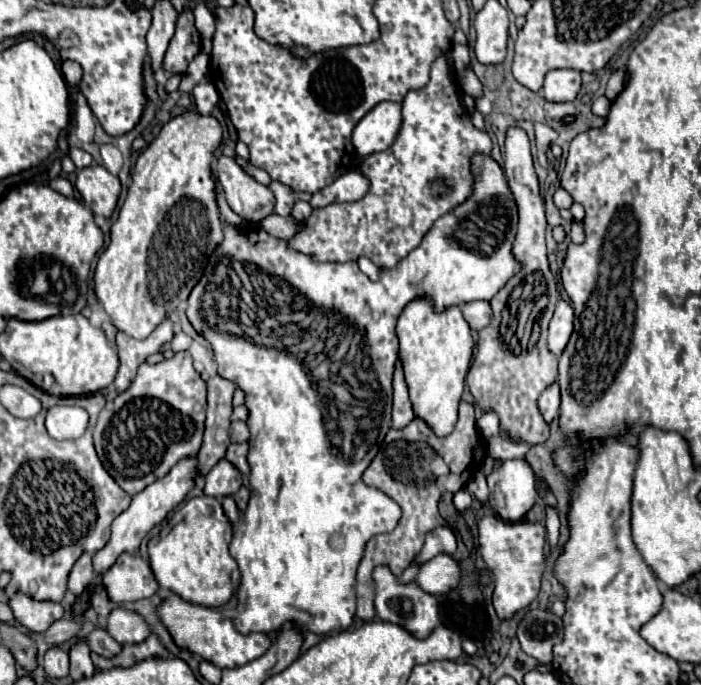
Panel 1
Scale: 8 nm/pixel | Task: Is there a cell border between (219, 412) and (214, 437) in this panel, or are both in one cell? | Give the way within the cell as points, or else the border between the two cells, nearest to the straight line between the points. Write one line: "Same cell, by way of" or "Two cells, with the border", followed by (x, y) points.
Same cell, by way of (219, 426)

